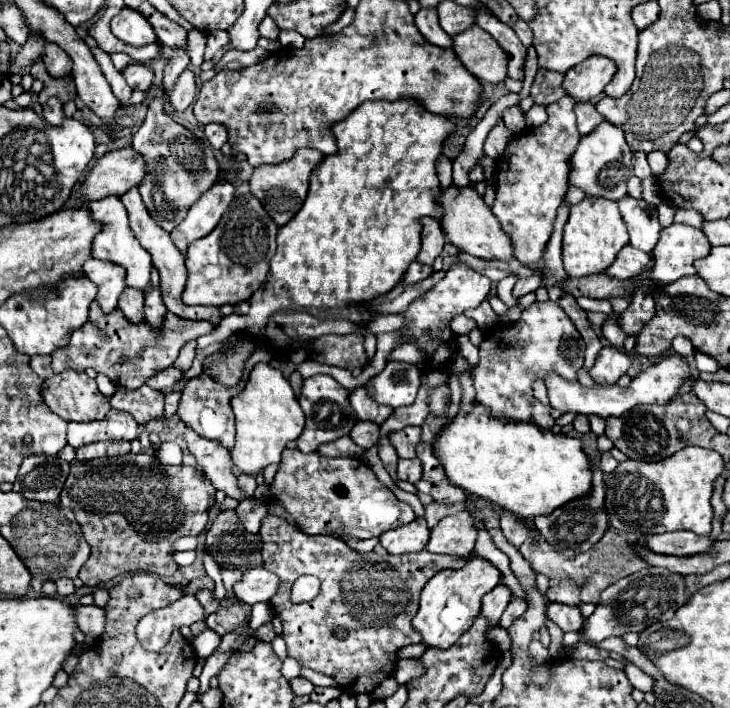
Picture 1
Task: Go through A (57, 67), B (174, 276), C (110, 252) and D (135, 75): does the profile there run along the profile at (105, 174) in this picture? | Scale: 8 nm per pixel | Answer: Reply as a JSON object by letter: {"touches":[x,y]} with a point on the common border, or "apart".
{"A":"apart","B":{"touches":[129,190]},"C":{"touches":[104,196]},"D":"apart"}

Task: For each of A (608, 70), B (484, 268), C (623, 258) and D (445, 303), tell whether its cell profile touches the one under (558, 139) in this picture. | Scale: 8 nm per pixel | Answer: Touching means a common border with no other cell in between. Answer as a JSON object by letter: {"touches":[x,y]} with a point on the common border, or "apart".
{"A":{"touches":[571,97]},"B":{"touches":[519,262]},"C":"apart","D":"apart"}

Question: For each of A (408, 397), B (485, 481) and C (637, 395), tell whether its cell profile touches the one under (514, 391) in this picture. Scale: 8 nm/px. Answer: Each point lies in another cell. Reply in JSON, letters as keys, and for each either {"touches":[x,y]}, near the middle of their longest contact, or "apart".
{"A":"apart","B":{"touches":[510,419]},"C":{"touches":[560,376]}}

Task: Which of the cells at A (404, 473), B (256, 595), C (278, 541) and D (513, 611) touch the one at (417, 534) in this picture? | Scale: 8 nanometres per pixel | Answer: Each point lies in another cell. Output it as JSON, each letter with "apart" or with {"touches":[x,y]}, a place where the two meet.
{"A":"apart","B":"apart","C":{"touches":[407,552]},"D":"apart"}

